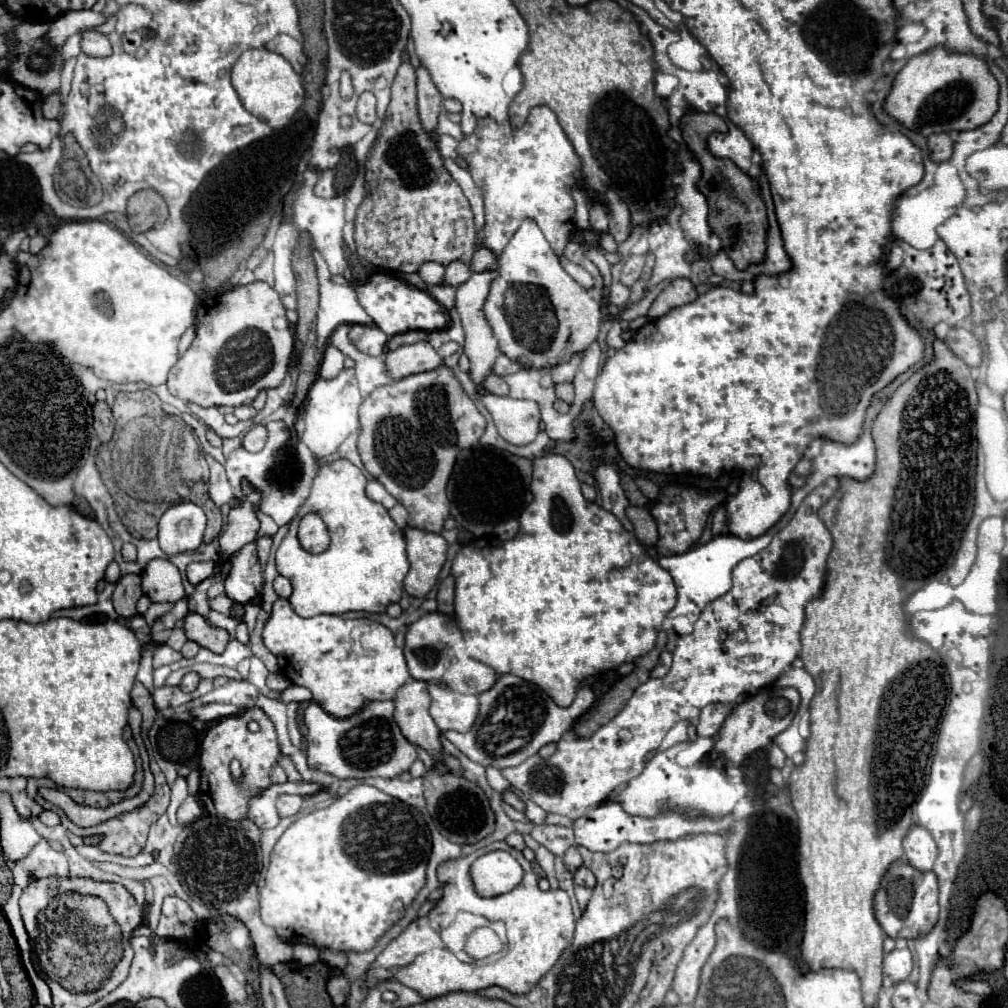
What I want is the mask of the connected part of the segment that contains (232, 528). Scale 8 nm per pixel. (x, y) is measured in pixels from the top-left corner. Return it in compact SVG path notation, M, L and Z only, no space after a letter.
M244 483L244 499L232 507L228 517L228 529L220 535L220 561L232 559L242 545L250 543L258 535L258 519L256 519L256 505L260 495L252 491L250 485Z

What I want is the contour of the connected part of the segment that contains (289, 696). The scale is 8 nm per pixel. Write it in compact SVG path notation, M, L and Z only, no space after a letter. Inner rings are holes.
M290 685L286 691L282 691L282 695L280 695L280 701L284 701L284 703L292 703L292 701L296 701L296 703L302 703L302 701L310 701L312 699L312 695L310 695L310 691L306 689L306 687L298 687L298 685Z

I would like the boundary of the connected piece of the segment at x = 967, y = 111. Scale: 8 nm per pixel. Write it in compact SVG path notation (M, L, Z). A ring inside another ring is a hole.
M938 45L906 63L896 75L884 109L910 131L928 137L932 133L966 131L984 125L998 111L998 95L1000 85L982 57L972 53L950 53L946 47Z

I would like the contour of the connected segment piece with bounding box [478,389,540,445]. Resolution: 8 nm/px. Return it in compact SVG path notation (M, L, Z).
M478 389L482 403L490 411L498 433L516 445L532 443L540 431L540 411L534 401L522 401L512 397L498 397L484 389Z

